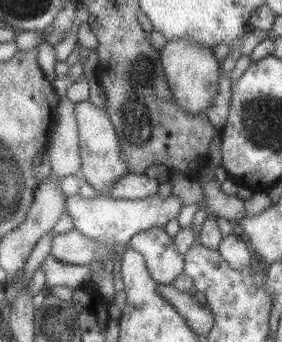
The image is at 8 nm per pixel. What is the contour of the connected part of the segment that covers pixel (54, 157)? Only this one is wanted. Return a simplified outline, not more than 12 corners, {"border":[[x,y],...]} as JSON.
{"border":[[59,102],[47,151],[50,171],[75,177],[82,166],[74,107]]}

